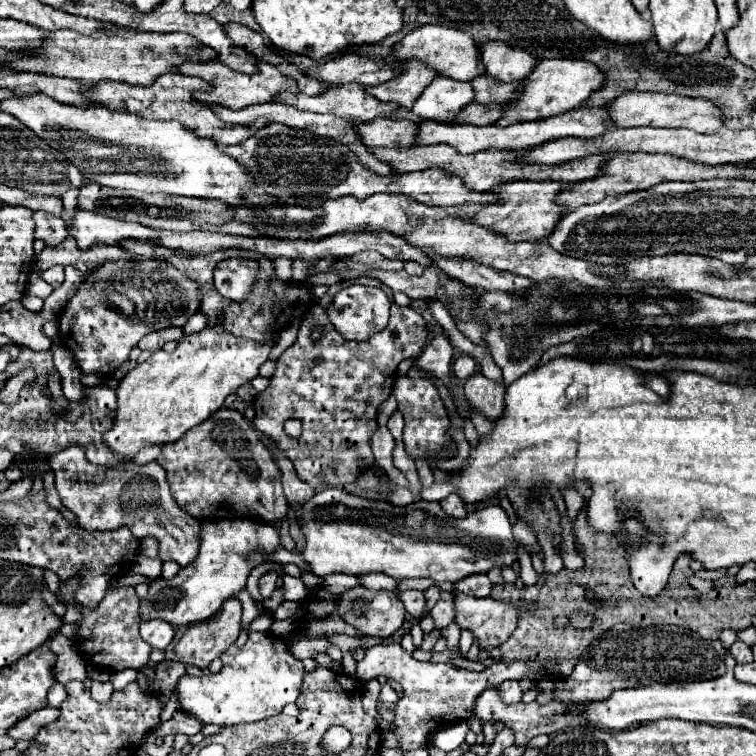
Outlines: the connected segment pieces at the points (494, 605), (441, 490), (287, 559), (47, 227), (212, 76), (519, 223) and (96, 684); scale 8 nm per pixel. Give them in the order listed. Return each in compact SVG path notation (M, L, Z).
M458 593L455 597L456 619L454 621L458 623L460 629L472 631L472 635L478 637L482 649L492 649L502 645L514 633L524 611L532 611L536 607L538 603L534 601L516 601L514 605L512 601L496 601L492 597L472 597L472 595Z
M435 482L429 488L422 486L420 496L422 497L422 500L425 500L425 501L439 502L445 497L447 497L449 494L456 493L456 492L457 492L456 488L451 487L450 485L439 484Z
M280 547L270 559L276 561L276 563L296 563L302 571L310 571L310 569L308 569L308 563L306 563L298 553L294 553L294 551L286 551L284 547Z
M36 211L34 213L34 237L44 241L48 247L56 247L60 245L64 239L66 239L66 223L56 217L56 215L50 215L50 213L44 213L44 211Z
M204 61L204 63L182 63L180 67L176 67L178 73L184 73L184 75L198 75L202 77L204 81L208 81L212 85L212 91L202 91L202 93L196 93L194 99L200 101L200 103L220 103L224 107L230 107L230 109L242 109L242 107L248 107L248 105L254 105L254 103L268 103L272 101L272 97L280 91L298 91L296 89L296 83L288 77L284 77L274 65L268 65L264 61L256 61L256 73L252 75L246 75L246 73L234 73L230 69L226 69L226 65L222 65L220 61Z
M508 181L500 185L500 191L494 193L496 201L482 205L482 209L474 215L472 223L492 229L494 233L502 233L508 241L538 241L550 235L564 209L554 203L556 193L562 191L562 183L558 181Z
M92 681L92 687L90 687L90 693L96 701L108 701L110 695L112 695L112 683L110 681Z

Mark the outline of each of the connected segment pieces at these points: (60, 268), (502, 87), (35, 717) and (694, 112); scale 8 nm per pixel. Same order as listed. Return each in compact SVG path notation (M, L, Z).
M54 265L54 267L46 269L46 271L42 273L42 279L48 281L52 287L62 285L62 281L64 281L64 265Z
M480 75L474 79L472 83L476 95L474 95L474 101L476 103L484 103L484 105L490 105L490 103L504 103L508 99L512 99L512 95L516 95L516 87L518 87L518 81L514 83L498 83L486 75Z
M44 707L36 713L30 713L26 719L16 723L8 731L8 735L16 741L32 741L40 733L42 727L46 727L58 719L58 713L60 713L60 707Z
M622 93L622 97L606 105L608 117L614 127L684 127L698 133L716 133L722 125L718 119L718 109L708 99L694 99L684 95L666 95L666 93Z

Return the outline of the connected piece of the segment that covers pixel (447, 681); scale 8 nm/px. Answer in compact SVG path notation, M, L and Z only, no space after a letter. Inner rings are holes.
M398 641L394 643L380 643L374 645L366 651L364 659L358 661L358 673L356 677L360 681L366 679L376 679L376 677L388 677L400 683L404 689L404 695L396 705L386 705L386 709L394 711L396 717L396 737L402 745L402 749L420 749L426 747L432 733L450 721L460 721L468 717L468 711L472 709L476 697L488 689L488 687L498 687L506 679L542 679L546 673L536 661L516 661L512 665L504 663L494 663L482 673L458 669L450 663L424 663L416 661L412 655L408 655Z

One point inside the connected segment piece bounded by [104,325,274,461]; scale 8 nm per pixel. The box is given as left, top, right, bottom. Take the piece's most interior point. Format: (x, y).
(158, 401)

